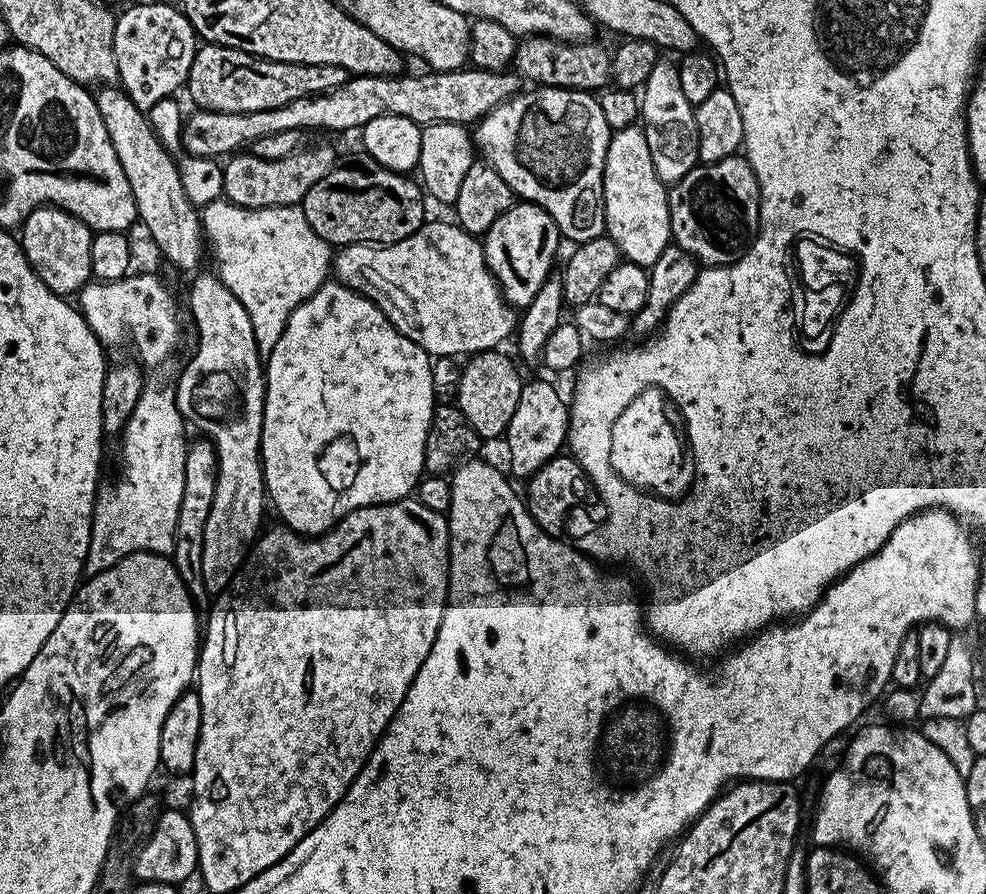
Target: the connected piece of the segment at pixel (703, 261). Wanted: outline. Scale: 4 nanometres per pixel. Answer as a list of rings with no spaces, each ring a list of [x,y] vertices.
[[[743,155],[728,156],[713,164],[697,164],[677,184],[668,188],[668,209],[672,240],[686,254],[696,259],[697,265],[722,268],[738,262],[746,253],[756,233],[760,231],[760,187],[754,170]]]

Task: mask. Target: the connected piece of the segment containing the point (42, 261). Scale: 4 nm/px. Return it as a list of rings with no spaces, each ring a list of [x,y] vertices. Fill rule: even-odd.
[[[35,208],[18,232],[20,249],[40,281],[56,296],[72,298],[93,279],[90,266],[90,246],[94,233],[74,214],[61,208]]]

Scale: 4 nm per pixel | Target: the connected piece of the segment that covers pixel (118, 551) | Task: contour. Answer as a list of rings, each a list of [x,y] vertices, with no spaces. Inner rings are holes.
[[[145,383],[119,441],[120,477],[109,488],[101,487],[96,497],[90,546],[84,563],[85,577],[102,574],[135,552],[168,556],[174,550],[188,453],[184,428],[186,421],[176,405],[175,387]]]

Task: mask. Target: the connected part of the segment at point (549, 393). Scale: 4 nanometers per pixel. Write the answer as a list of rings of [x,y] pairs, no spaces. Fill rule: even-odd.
[[[530,379],[523,385],[521,398],[515,407],[514,418],[507,428],[508,464],[512,467],[513,477],[527,478],[533,476],[546,462],[561,455],[568,439],[569,405],[560,397],[560,392],[548,380]]]

